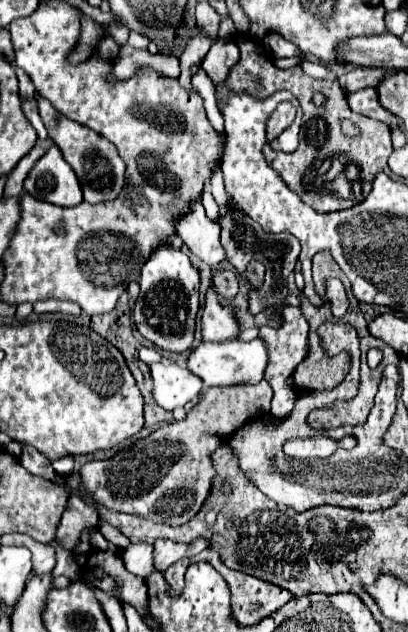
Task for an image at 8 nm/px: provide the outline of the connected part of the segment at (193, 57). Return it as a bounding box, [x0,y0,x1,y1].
[178,31,212,91]

